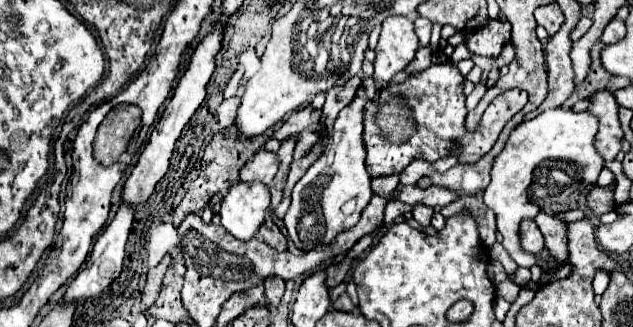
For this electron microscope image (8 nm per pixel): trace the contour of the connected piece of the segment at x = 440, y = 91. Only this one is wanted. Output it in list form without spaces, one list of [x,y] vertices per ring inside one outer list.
[[[433,64],[427,70],[407,78],[403,84],[395,84],[393,98],[401,98],[405,102],[405,106],[413,114],[413,124],[415,124],[415,134],[403,142],[389,142],[387,138],[383,138],[381,128],[377,126],[377,116],[375,116],[377,108],[373,108],[371,104],[369,112],[365,114],[365,132],[363,132],[369,174],[371,176],[401,174],[401,170],[415,158],[425,158],[429,162],[435,162],[449,152],[455,140],[463,146],[459,156],[461,162],[477,162],[483,154],[487,154],[493,148],[503,126],[513,118],[513,114],[517,114],[523,108],[523,102],[527,102],[527,94],[523,90],[509,90],[499,96],[499,132],[467,132],[465,130],[467,108],[465,108],[463,82],[465,82],[465,76],[457,70],[457,66]]]

